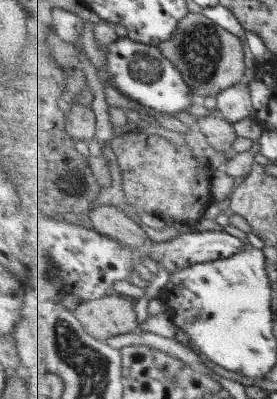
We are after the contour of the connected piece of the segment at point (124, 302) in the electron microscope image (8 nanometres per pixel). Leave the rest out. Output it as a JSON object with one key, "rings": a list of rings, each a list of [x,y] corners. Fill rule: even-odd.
{"rings":[[[111,293],[95,301],[81,301],[73,311],[91,336],[105,340],[140,329],[135,303],[133,298]]]}

